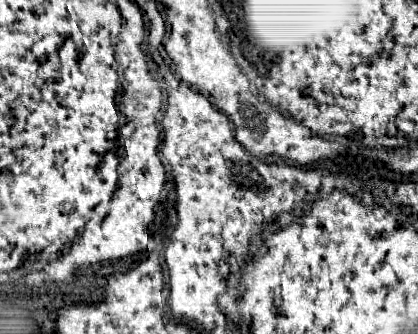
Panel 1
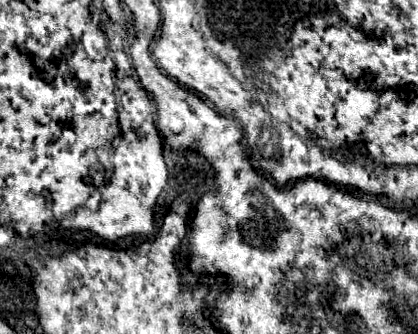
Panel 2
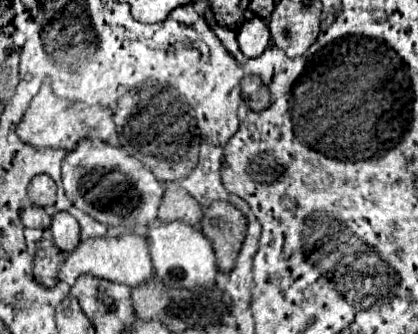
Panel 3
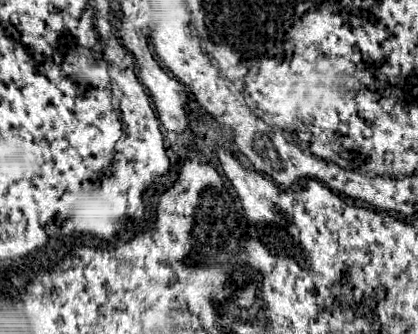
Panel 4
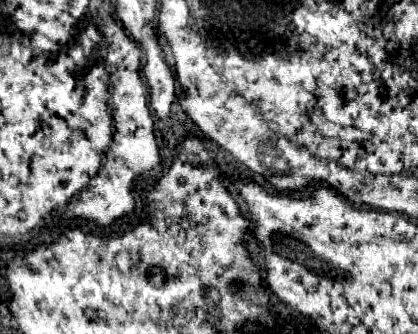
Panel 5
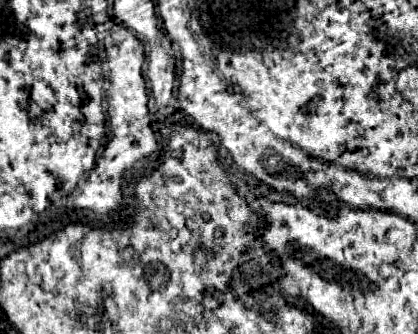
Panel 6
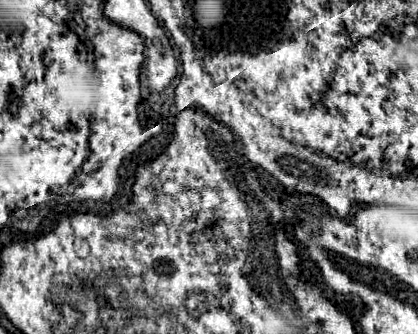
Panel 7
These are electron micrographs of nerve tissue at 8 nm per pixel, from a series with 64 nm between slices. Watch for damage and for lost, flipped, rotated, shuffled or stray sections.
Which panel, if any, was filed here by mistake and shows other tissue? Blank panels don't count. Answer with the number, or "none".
3

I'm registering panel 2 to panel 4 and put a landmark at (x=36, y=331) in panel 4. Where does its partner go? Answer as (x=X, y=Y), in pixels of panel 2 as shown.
(x=32, y=303)

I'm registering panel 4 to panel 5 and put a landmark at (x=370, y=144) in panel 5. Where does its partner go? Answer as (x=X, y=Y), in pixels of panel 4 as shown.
(x=365, y=150)

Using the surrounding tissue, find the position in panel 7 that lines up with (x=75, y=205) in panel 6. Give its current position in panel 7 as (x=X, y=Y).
(x=83, y=203)

